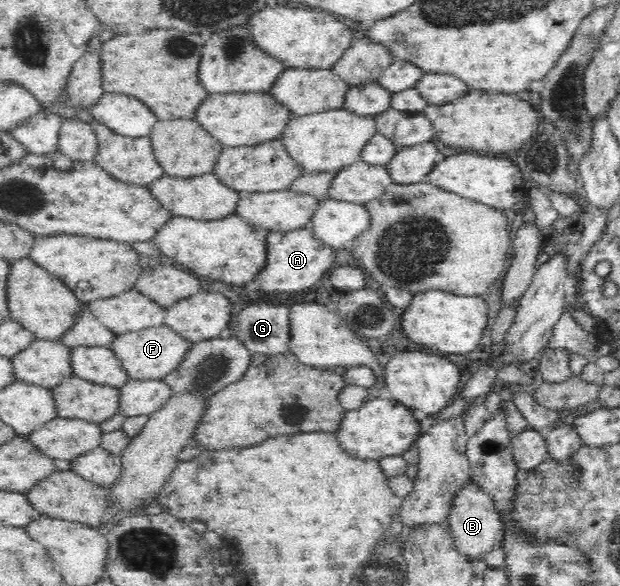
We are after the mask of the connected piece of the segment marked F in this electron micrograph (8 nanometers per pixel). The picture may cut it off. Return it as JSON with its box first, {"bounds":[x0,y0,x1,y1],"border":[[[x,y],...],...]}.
{"bounds":[110,324,195,380],"border":[[[162,324],[118,335],[110,347],[118,354],[118,359],[122,360],[122,366],[128,370],[131,380],[163,379],[168,373],[178,369],[178,365],[193,349],[194,343],[195,341],[186,339],[169,325]]]}

